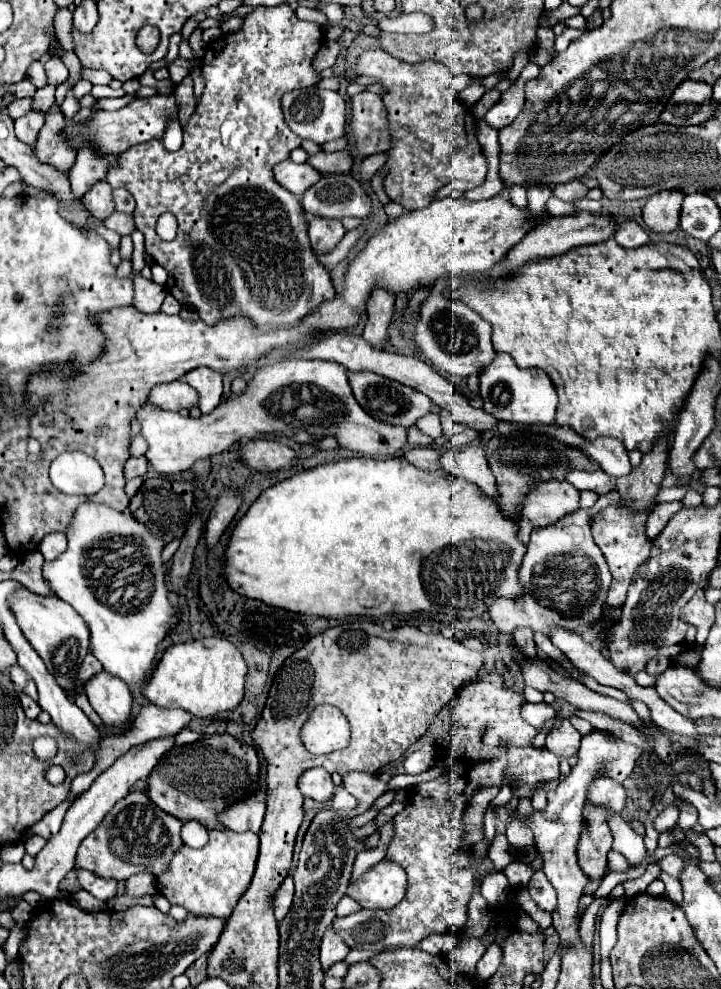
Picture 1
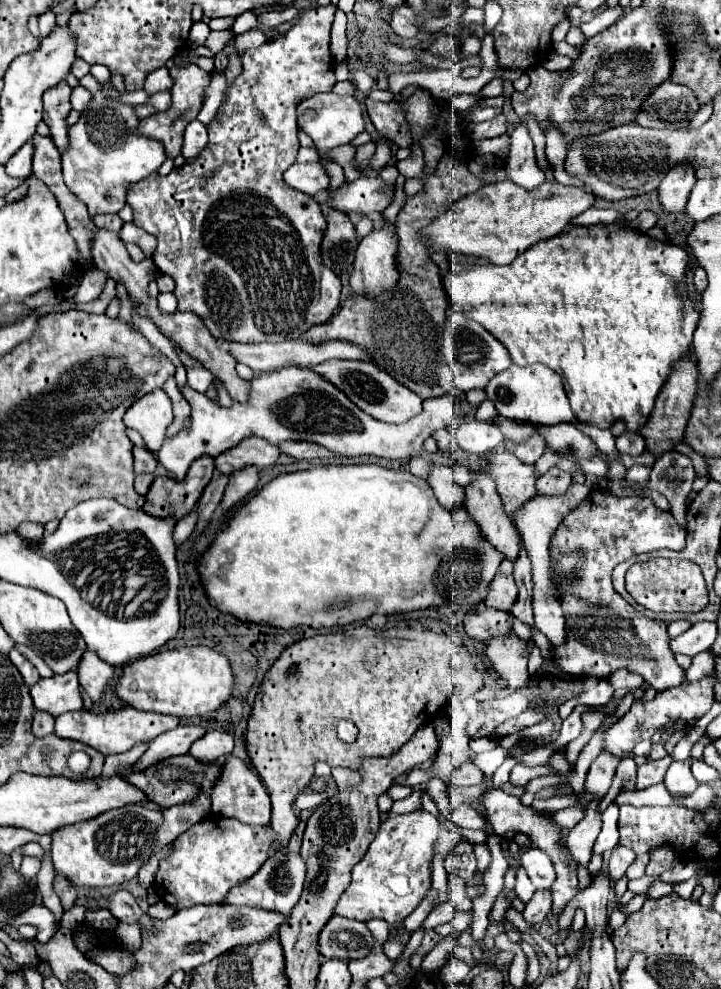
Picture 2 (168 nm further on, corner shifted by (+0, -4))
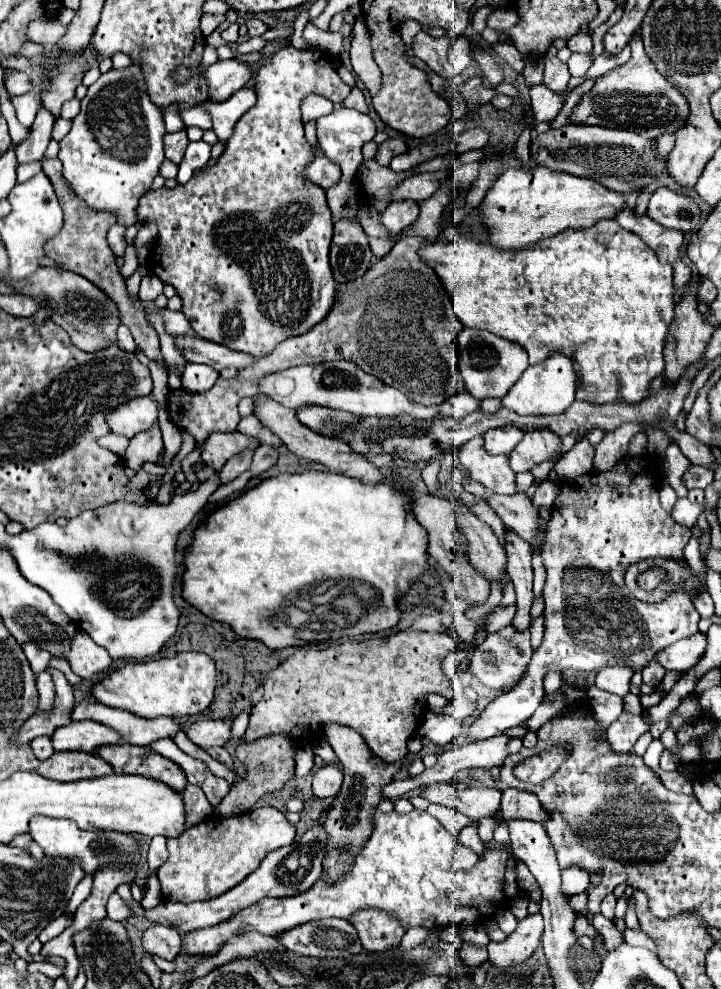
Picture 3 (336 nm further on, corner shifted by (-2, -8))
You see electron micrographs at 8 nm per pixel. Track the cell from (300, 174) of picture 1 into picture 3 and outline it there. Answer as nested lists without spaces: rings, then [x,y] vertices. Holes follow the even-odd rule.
[[[317,154],[313,158],[313,162],[309,162],[305,166],[303,178],[315,186],[319,184],[319,188],[323,188],[323,190],[329,190],[331,186],[335,186],[341,180],[341,172],[339,172],[337,164],[331,164],[325,156]]]

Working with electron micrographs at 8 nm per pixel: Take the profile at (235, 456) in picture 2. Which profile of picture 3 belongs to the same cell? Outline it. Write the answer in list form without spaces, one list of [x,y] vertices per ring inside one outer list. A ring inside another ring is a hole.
[[[213,432],[213,436],[207,438],[203,444],[201,458],[205,460],[207,466],[211,466],[217,472],[219,468],[223,468],[223,464],[229,458],[233,458],[235,454],[241,454],[243,450],[251,448],[253,444],[255,444],[255,438],[245,436],[241,432],[227,432],[227,434]]]

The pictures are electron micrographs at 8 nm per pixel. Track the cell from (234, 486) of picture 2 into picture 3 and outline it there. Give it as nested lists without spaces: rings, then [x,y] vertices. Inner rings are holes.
[[[261,444],[261,446],[255,450],[255,454],[253,454],[253,462],[251,462],[251,468],[249,468],[251,478],[261,476],[261,474],[267,472],[275,462],[277,462],[277,450],[273,450],[273,448],[267,446],[267,444]]]

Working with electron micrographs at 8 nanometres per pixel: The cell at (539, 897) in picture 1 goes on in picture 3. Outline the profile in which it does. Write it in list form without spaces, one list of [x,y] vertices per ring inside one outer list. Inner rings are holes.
[[[529,914],[519,922],[517,930],[507,936],[505,942],[491,941],[488,946],[489,962],[497,970],[509,970],[521,964],[531,952],[539,946],[543,934],[543,918],[541,914]]]

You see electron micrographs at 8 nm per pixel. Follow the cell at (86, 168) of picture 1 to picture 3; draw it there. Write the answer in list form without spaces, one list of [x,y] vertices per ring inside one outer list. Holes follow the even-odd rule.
[[[135,64],[125,70],[109,70],[99,76],[81,100],[81,112],[73,118],[69,134],[59,142],[63,176],[73,192],[93,210],[113,212],[117,224],[135,224],[139,198],[159,174],[163,154],[163,114],[149,100],[143,74]]]

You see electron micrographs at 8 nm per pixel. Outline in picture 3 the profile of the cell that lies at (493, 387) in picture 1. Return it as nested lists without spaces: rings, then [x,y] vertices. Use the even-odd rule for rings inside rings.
[[[553,354],[547,360],[529,366],[515,386],[501,398],[503,408],[509,408],[521,416],[557,416],[563,414],[575,400],[577,374],[573,370],[573,362],[567,356]]]

